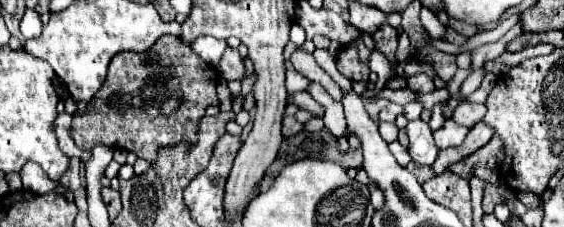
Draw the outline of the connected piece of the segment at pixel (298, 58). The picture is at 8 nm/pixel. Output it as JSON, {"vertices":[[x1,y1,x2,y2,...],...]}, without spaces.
{"vertices":[[296,50,294,54,290,56,290,62,295,70,302,74,302,76,305,76,312,82,322,84,334,100,340,100,340,98,342,98,340,86,338,86,328,74,322,72,322,68,316,64,316,60,314,60,312,54,306,54,306,52]]}

